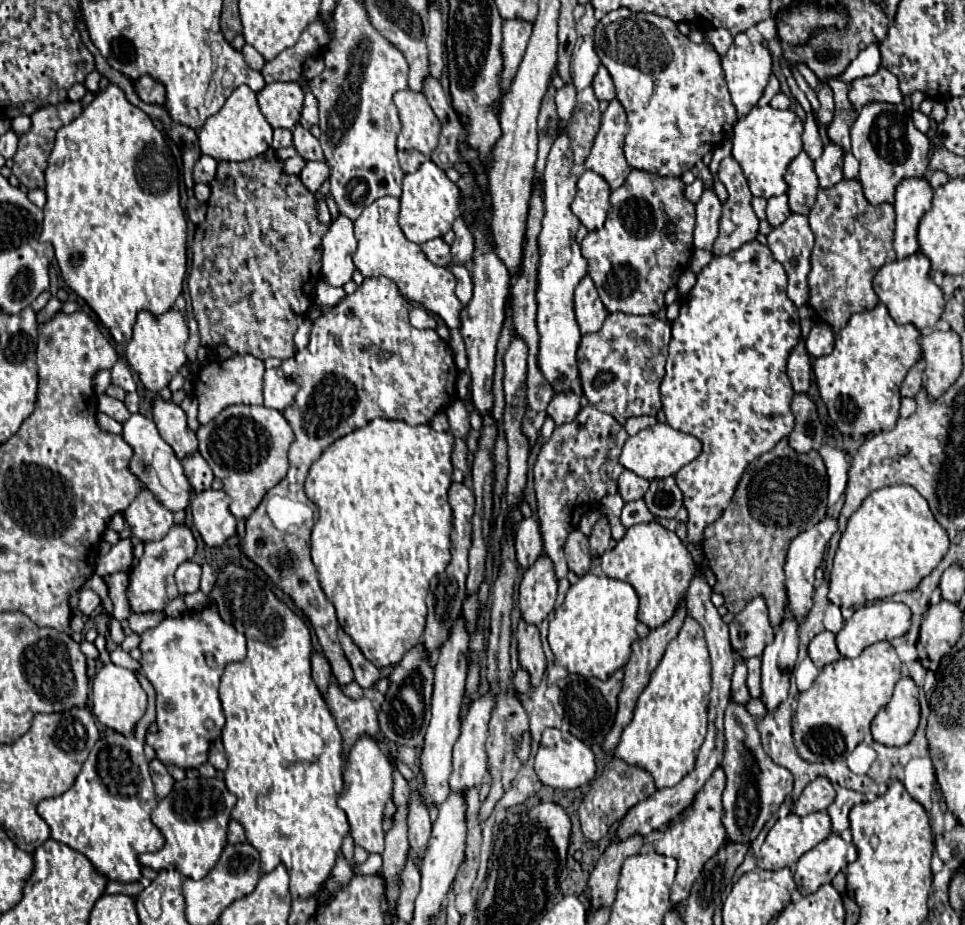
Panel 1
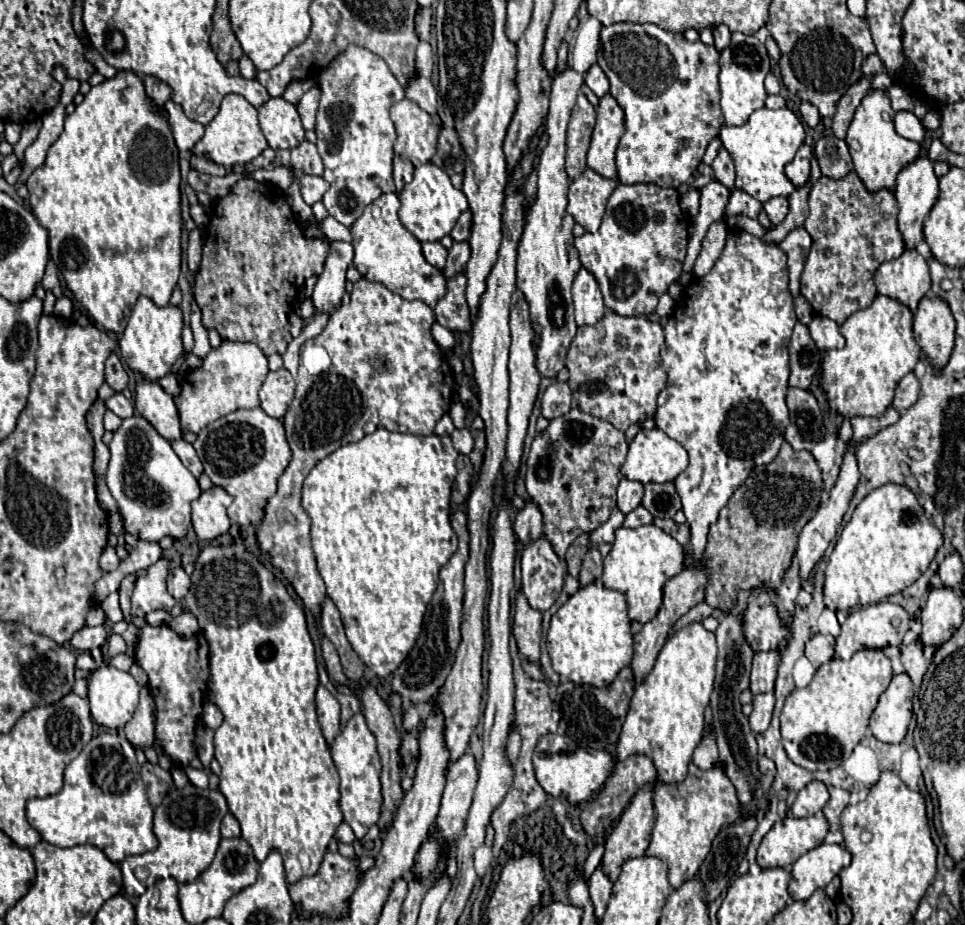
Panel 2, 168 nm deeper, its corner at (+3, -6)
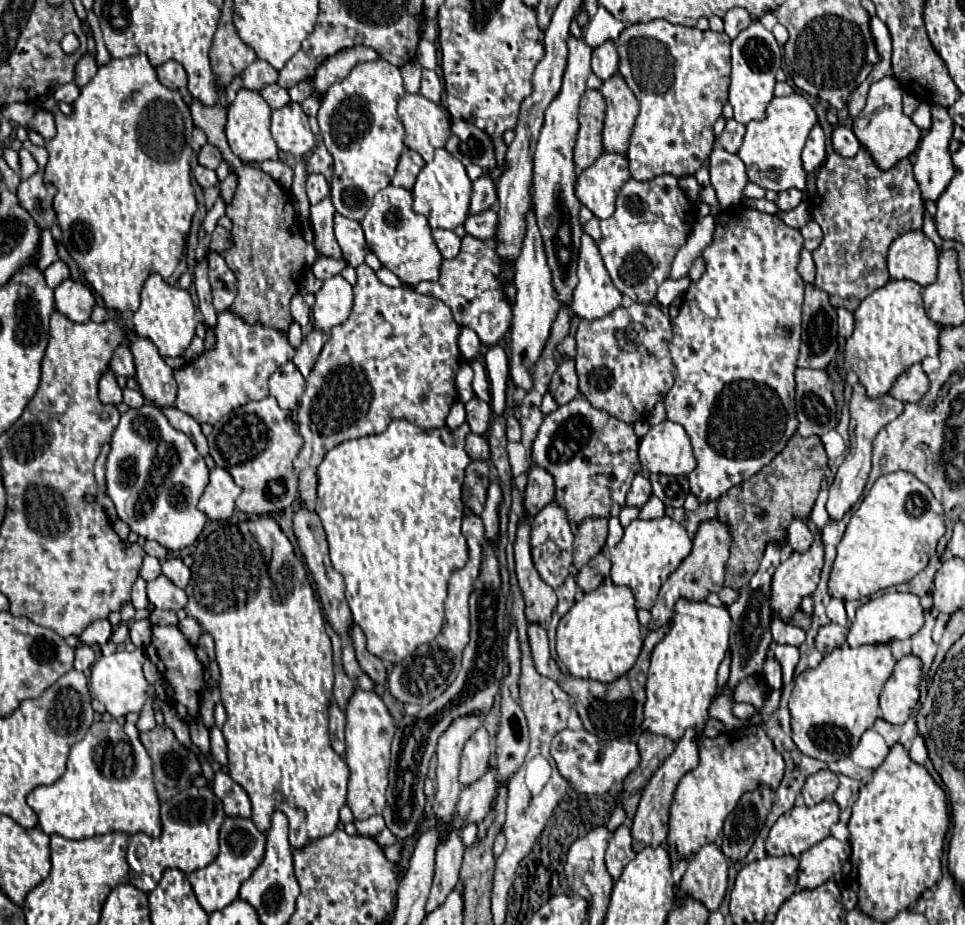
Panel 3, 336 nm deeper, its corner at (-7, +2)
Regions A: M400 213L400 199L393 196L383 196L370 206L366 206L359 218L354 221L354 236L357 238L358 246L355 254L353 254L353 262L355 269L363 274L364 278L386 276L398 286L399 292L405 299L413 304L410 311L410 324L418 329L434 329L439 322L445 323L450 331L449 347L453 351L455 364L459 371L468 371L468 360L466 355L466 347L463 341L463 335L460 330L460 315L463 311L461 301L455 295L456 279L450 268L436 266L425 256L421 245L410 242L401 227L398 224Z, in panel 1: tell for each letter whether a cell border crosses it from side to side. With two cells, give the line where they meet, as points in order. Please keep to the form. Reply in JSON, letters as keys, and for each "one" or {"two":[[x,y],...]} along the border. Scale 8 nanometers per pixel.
{"A":{"two":[[413,305],[417,304],[423,307],[439,321]]}}

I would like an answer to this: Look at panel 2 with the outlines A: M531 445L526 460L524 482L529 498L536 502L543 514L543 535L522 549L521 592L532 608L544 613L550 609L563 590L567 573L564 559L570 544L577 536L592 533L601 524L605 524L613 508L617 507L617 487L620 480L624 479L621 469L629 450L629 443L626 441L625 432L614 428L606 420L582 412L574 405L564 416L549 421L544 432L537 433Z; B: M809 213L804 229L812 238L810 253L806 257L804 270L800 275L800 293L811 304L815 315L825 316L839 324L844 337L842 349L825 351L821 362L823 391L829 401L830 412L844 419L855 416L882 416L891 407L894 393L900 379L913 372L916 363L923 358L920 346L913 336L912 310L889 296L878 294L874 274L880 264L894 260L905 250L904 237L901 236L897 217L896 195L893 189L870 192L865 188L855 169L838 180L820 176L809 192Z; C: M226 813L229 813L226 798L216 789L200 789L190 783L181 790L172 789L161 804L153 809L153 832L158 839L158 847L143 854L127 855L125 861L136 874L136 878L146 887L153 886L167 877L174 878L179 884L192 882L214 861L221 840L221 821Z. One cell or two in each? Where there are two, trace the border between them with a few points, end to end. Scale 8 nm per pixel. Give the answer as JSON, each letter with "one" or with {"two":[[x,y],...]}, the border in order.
{"A":{"two":[[542,535],[551,544],[555,553],[563,560]]},"B":{"two":[[878,294],[868,305],[854,311],[839,325]]},"C":"one"}

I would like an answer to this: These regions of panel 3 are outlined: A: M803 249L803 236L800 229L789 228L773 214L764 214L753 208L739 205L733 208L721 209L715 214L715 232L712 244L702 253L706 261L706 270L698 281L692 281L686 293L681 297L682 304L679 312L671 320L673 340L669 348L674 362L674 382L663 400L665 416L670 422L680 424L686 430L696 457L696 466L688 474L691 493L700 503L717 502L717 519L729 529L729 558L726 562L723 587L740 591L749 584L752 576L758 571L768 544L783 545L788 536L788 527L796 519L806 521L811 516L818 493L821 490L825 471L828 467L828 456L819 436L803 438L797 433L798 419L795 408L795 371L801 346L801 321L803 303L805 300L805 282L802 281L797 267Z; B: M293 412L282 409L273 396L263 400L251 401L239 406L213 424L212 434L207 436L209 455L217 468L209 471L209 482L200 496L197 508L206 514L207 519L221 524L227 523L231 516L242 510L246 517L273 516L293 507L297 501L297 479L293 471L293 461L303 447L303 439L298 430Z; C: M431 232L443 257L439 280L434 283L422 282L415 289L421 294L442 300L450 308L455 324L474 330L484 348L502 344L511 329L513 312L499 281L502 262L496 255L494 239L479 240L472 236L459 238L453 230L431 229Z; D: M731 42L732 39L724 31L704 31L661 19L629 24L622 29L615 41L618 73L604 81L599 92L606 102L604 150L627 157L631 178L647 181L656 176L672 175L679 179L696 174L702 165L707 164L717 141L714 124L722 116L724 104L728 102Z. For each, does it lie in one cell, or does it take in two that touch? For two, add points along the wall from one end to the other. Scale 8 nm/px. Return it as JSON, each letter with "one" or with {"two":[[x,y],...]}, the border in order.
{"A":{"two":[[796,433],[787,440],[782,451],[759,471],[737,486],[732,487],[718,502]]},"B":{"two":[[217,467],[223,467],[242,490],[234,501],[236,511]]},"C":{"two":[[461,238],[457,254],[449,259],[443,259]]},"D":{"two":[[617,75],[625,82],[638,103],[637,115],[625,152],[626,156]]}}

